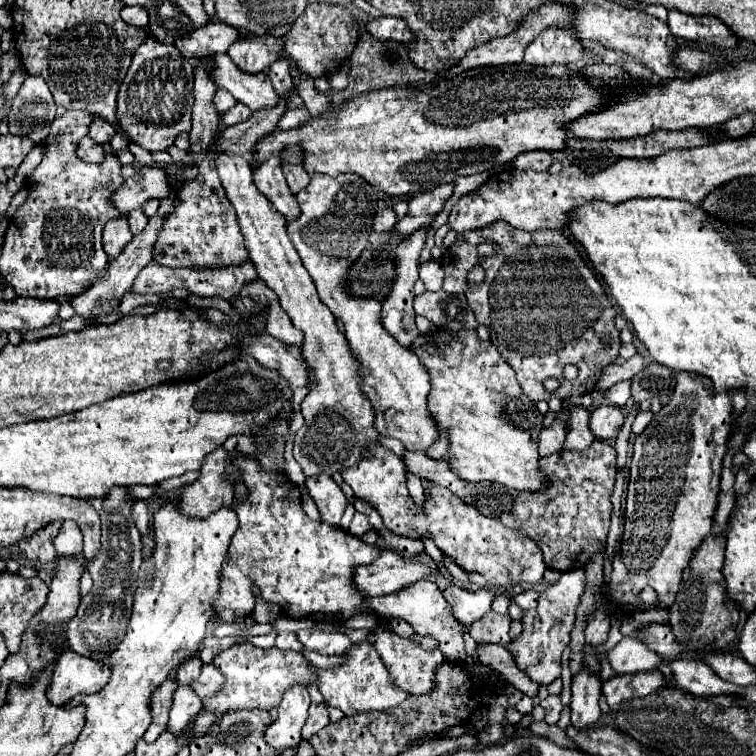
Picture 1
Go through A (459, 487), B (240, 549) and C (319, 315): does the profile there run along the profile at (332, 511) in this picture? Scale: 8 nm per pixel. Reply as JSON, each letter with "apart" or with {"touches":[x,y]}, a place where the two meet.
{"A":"apart","B":{"touches":[329,524]},"C":{"touches":[319,473]}}

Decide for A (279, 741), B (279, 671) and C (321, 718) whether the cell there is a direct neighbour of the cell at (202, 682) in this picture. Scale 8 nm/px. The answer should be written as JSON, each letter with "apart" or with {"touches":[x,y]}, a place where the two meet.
{"A":"apart","B":{"touches":[221,683]},"C":"apart"}

